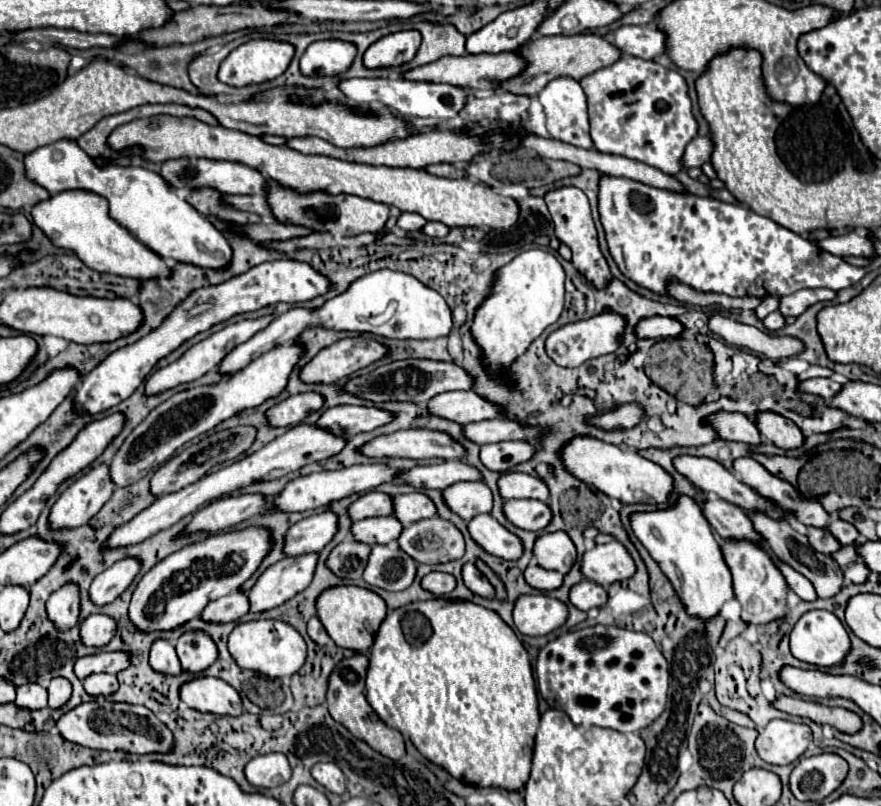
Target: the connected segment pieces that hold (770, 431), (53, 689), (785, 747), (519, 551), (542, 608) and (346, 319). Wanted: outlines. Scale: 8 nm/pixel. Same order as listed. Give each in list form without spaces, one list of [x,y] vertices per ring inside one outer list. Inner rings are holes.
[[[773,412],[757,414],[755,424],[757,424],[759,432],[767,440],[771,440],[777,448],[795,450],[795,448],[801,448],[805,442],[805,436],[801,434],[801,430],[791,420],[779,416],[779,414],[773,414]]]
[[[63,676],[49,682],[49,708],[59,708],[71,698],[71,682]]]
[[[771,720],[757,736],[757,754],[769,764],[795,762],[811,742],[811,728],[787,720]]]
[[[479,514],[469,522],[471,538],[489,554],[503,560],[519,560],[523,556],[523,542],[519,536],[501,526],[491,514]]]
[[[545,594],[523,596],[515,602],[513,620],[521,634],[545,636],[561,628],[569,618],[567,604]]]
[[[377,270],[377,272],[371,272],[371,274],[355,280],[345,294],[327,300],[319,310],[293,308],[293,310],[277,316],[275,322],[271,322],[271,326],[267,326],[267,330],[261,330],[251,340],[239,344],[231,354],[227,354],[227,358],[219,366],[219,372],[231,374],[231,372],[241,370],[243,366],[247,366],[249,362],[259,358],[259,354],[265,354],[267,350],[271,350],[283,342],[295,340],[307,326],[327,326],[333,330],[369,332],[369,334],[377,334],[377,336],[385,336],[385,338],[421,338],[423,340],[423,338],[447,336],[453,328],[453,318],[451,318],[451,310],[449,310],[447,302],[435,290],[421,284],[417,278],[403,274],[403,272]],[[391,302],[397,302],[397,310],[391,320],[387,320],[381,326],[373,326],[371,322],[367,322],[367,318],[383,314],[387,304],[391,304]]]

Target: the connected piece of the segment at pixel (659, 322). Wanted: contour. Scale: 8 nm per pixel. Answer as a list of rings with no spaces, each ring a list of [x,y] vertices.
[[[653,316],[641,320],[635,328],[635,334],[639,334],[639,338],[671,338],[671,336],[679,336],[683,328],[685,326],[677,318]]]

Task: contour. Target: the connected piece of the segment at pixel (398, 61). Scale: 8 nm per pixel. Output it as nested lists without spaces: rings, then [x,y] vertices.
[[[403,30],[389,34],[375,44],[371,44],[363,56],[365,68],[397,68],[409,62],[421,44],[421,34],[417,30]]]

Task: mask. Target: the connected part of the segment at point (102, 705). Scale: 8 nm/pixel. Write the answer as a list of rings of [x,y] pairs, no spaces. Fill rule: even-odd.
[[[107,700],[83,702],[57,720],[57,730],[65,740],[93,750],[127,750],[133,754],[171,750],[171,730],[165,730],[165,722],[161,722],[145,706],[135,704],[119,704]]]

